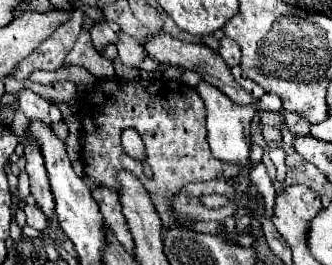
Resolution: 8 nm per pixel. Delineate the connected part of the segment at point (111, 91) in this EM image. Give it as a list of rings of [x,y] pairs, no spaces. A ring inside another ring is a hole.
[[[164,77],[158,79],[100,79],[94,87],[84,93],[78,101],[76,119],[82,127],[80,131],[80,155],[84,163],[84,179],[94,187],[108,187],[120,193],[120,183],[116,175],[126,169],[136,175],[144,189],[148,191],[154,209],[162,219],[164,231],[172,225],[190,225],[194,219],[190,217],[174,217],[172,201],[184,189],[186,183],[196,181],[212,181],[218,177],[234,179],[238,175],[238,167],[230,167],[230,163],[222,163],[214,159],[208,141],[206,141],[206,125],[204,125],[204,103],[194,87],[182,81],[170,81]],[[124,129],[136,129],[144,141],[144,157],[152,167],[154,177],[146,179],[142,173],[142,163],[128,153],[124,153],[120,135]]]

